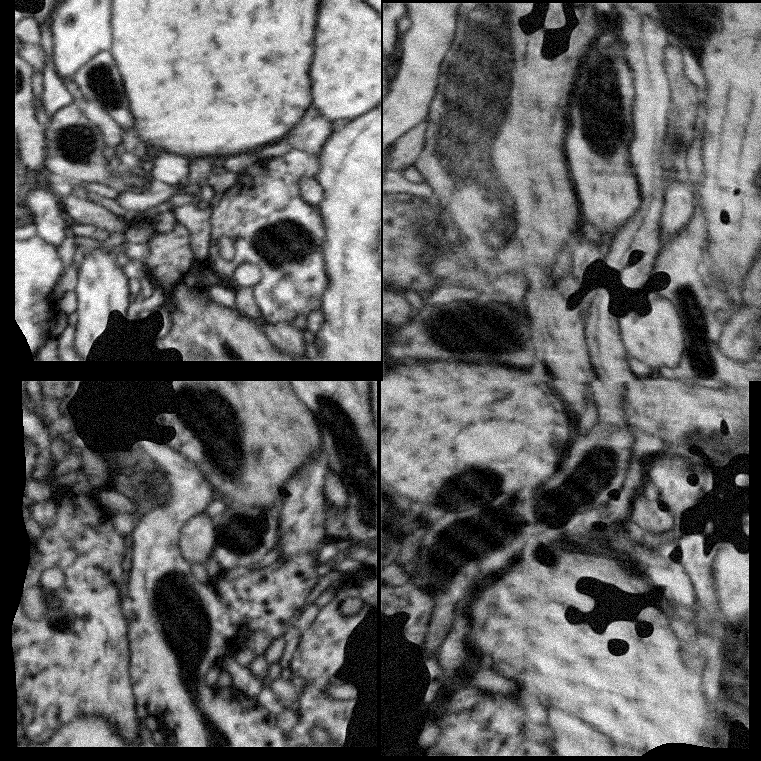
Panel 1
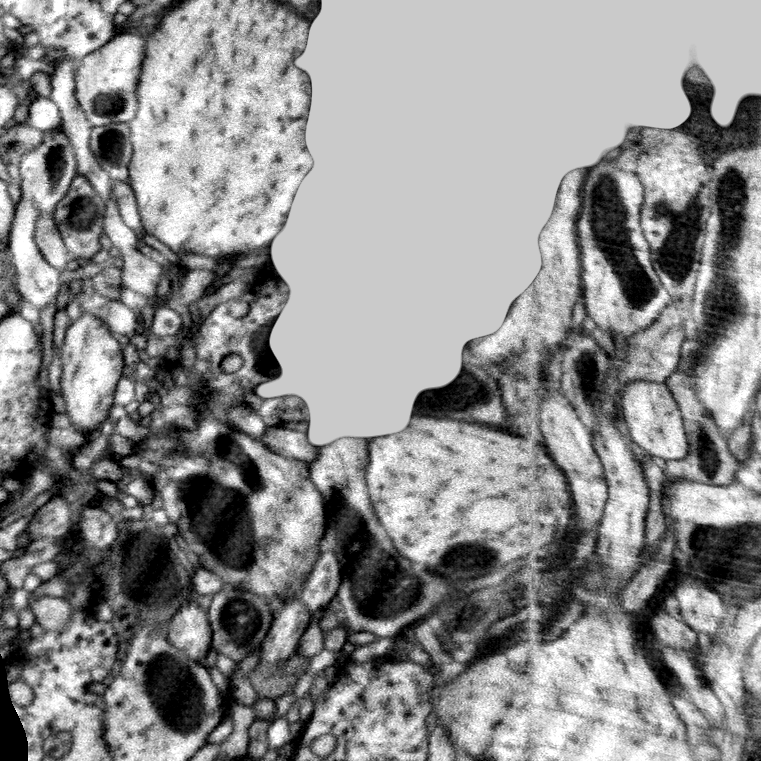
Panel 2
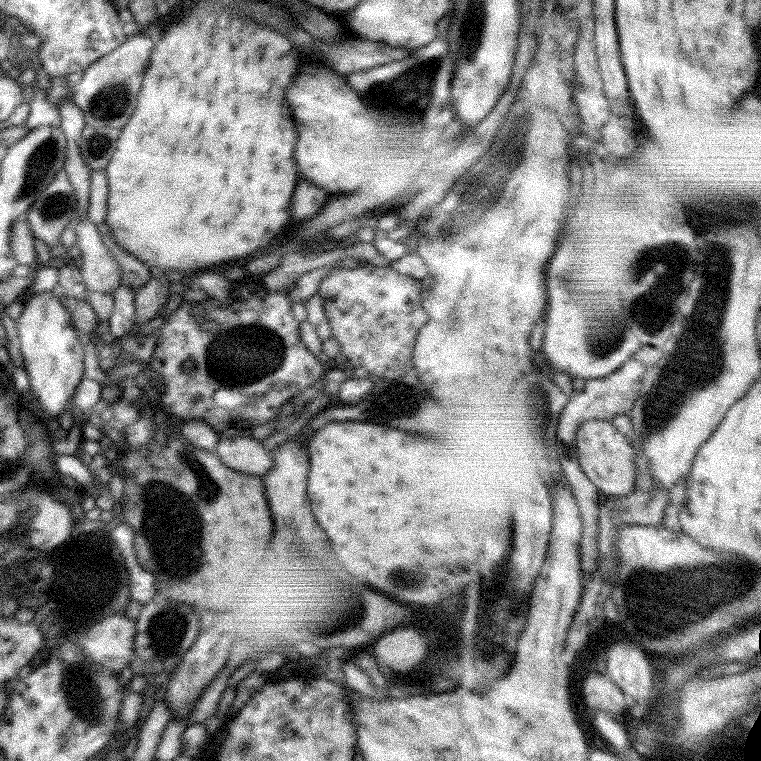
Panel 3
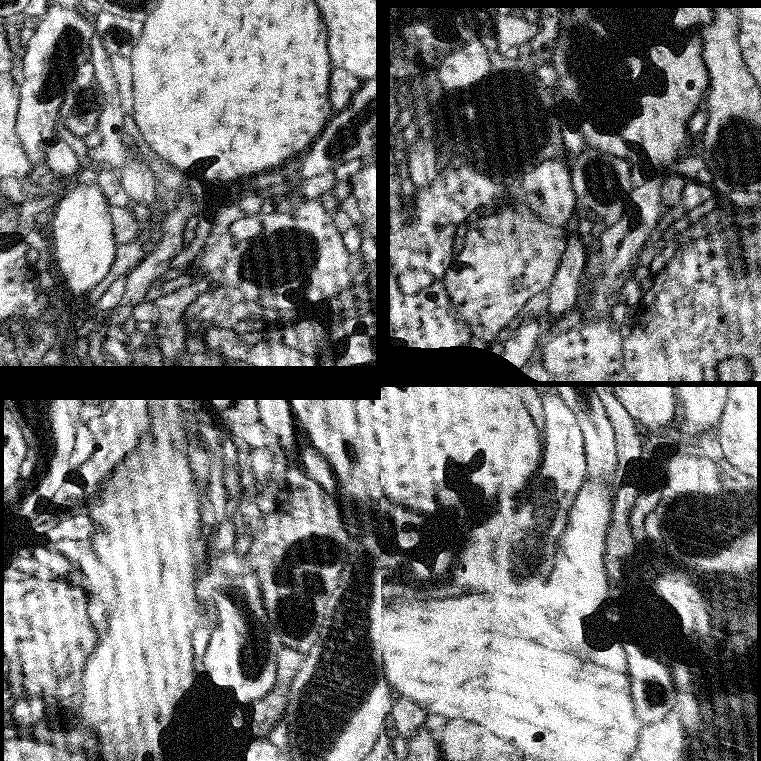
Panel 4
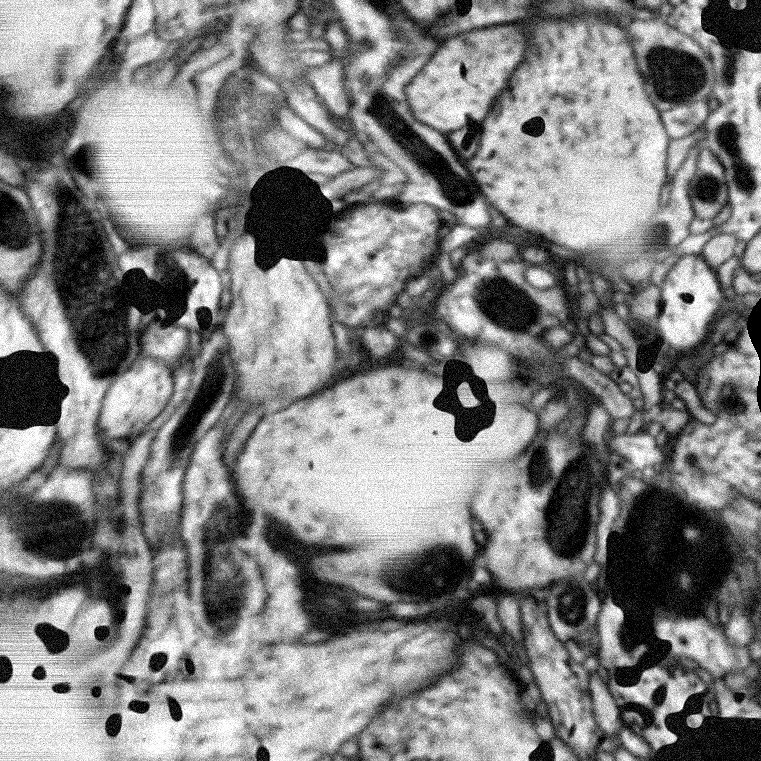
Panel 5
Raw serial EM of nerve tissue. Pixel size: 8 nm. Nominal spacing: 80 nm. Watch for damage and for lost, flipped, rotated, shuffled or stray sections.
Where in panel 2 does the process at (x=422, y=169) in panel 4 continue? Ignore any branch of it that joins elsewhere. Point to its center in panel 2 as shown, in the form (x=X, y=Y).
(x=53, y=613)

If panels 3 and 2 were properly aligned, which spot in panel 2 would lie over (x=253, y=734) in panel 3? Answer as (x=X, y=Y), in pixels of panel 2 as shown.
(x=329, y=731)

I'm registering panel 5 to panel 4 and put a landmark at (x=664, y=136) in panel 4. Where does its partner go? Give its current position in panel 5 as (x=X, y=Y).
(x=517, y=553)

